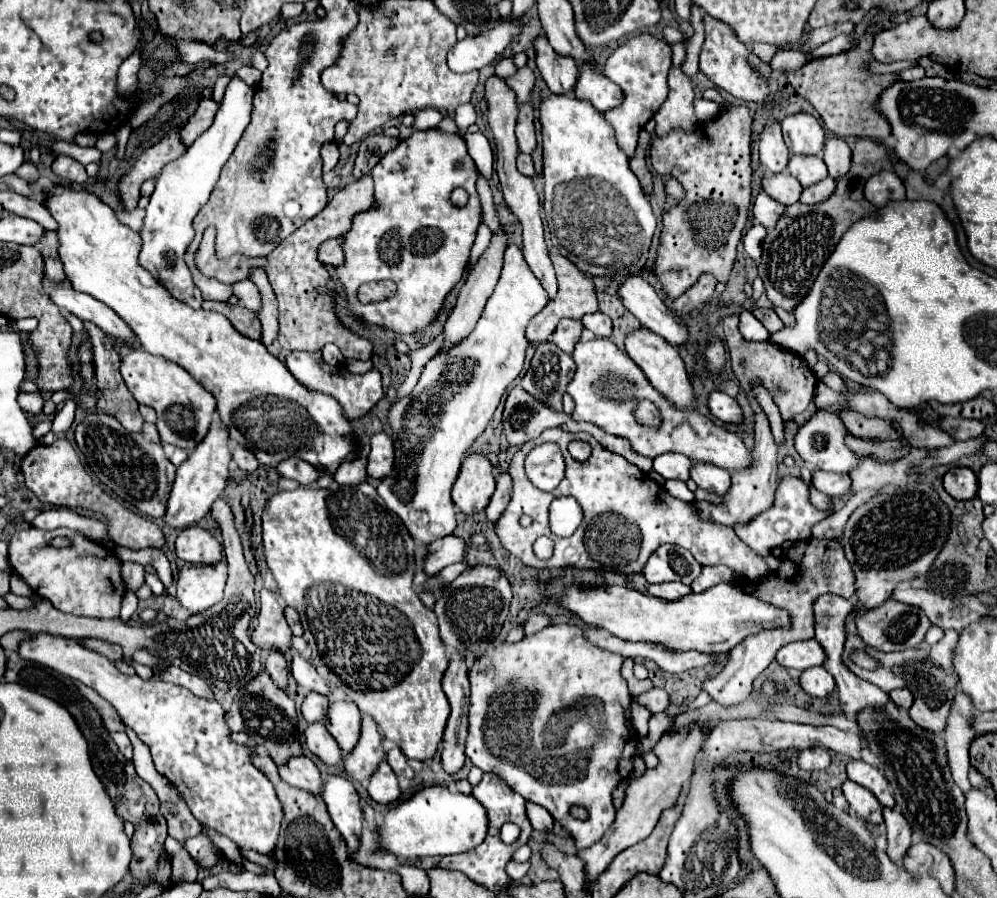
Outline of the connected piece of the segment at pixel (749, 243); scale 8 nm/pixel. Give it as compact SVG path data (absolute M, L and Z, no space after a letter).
M757 222L747 230L747 234L745 234L745 238L743 238L745 252L747 252L753 260L759 260L759 256L761 256L761 242L763 242L763 238L765 238L765 226L761 226L761 224L757 224Z

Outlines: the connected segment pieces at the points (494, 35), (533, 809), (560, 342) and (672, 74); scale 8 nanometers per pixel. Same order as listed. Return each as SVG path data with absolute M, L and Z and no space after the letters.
M505 22L493 28L485 36L465 36L459 40L447 54L447 66L453 72L469 72L479 70L491 64L501 52L509 46L515 34L521 32L519 22Z
M527 802L527 818L533 826L533 830L543 830L543 832L549 832L553 828L553 818L551 814L543 808L543 806L537 806L533 802Z
M565 318L557 324L555 332L553 332L553 342L567 354L573 352L575 344L579 342L579 336L581 336L581 330L583 330L583 324L579 320L571 320L571 318Z
M679 68L669 70L669 96L655 114L655 134L665 136L673 128L691 128L697 122L693 112L693 86Z

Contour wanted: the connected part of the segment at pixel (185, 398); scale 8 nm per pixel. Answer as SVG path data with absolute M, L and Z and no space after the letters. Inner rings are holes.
M137 348L121 356L121 376L133 398L157 412L157 430L161 442L173 444L183 450L197 448L197 444L209 430L215 412L215 398L185 368L161 356L153 356L143 348Z

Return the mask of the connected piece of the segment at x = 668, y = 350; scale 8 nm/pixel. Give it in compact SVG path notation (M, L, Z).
M641 326L641 328L635 328L633 332L629 332L625 336L625 350L633 358L633 362L637 362L637 366L645 372L647 380L661 394L665 394L673 402L673 406L677 406L677 408L693 406L693 388L691 388L691 382L687 380L689 376L687 376L685 364L683 364L683 360L681 360L675 346L667 344L665 338L661 338L659 334L653 334L651 330L645 330Z

